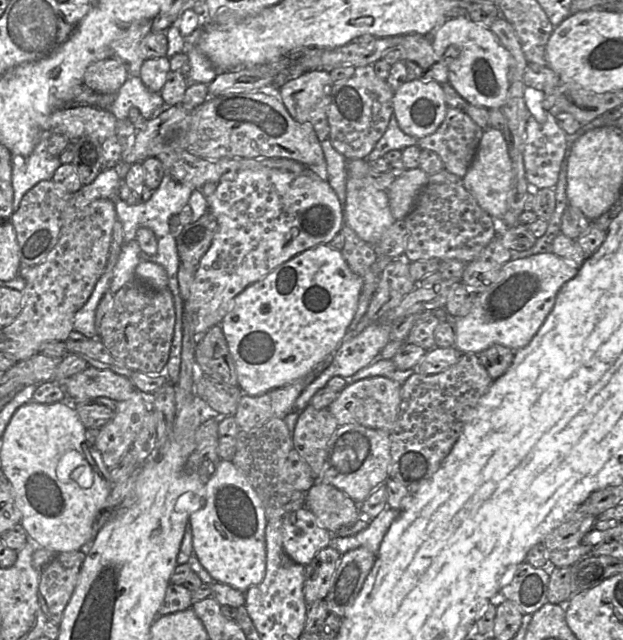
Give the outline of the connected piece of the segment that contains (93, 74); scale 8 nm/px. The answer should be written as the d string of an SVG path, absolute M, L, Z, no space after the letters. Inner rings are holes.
M108 58L88 66L84 73L84 83L93 91L116 94L128 77L123 61Z

